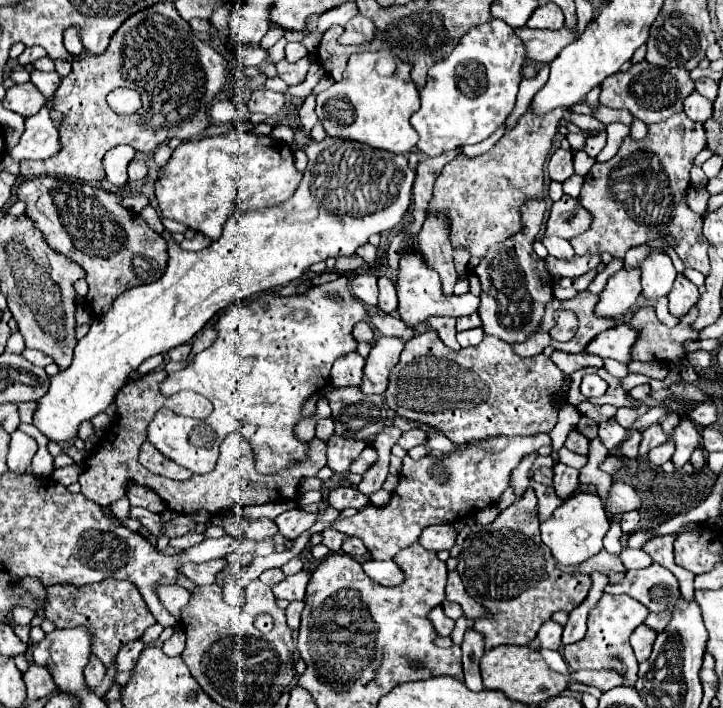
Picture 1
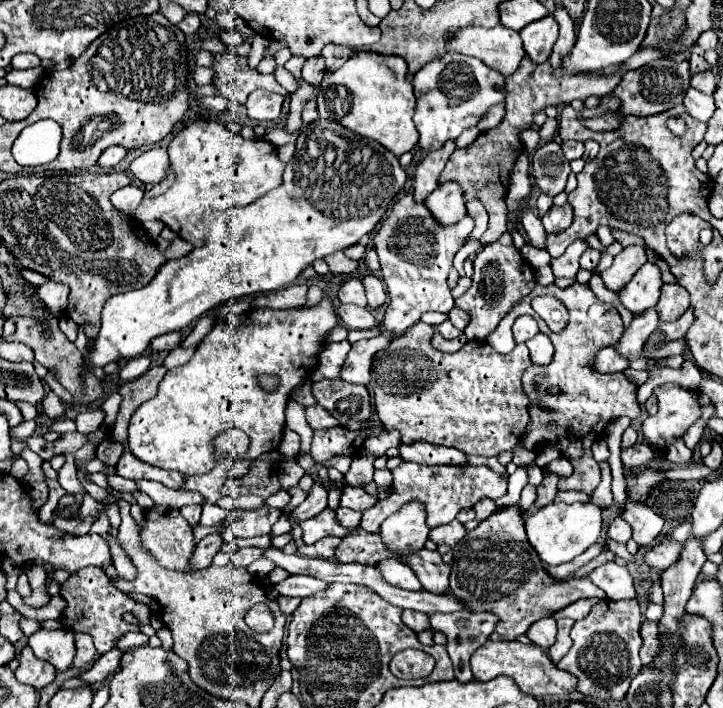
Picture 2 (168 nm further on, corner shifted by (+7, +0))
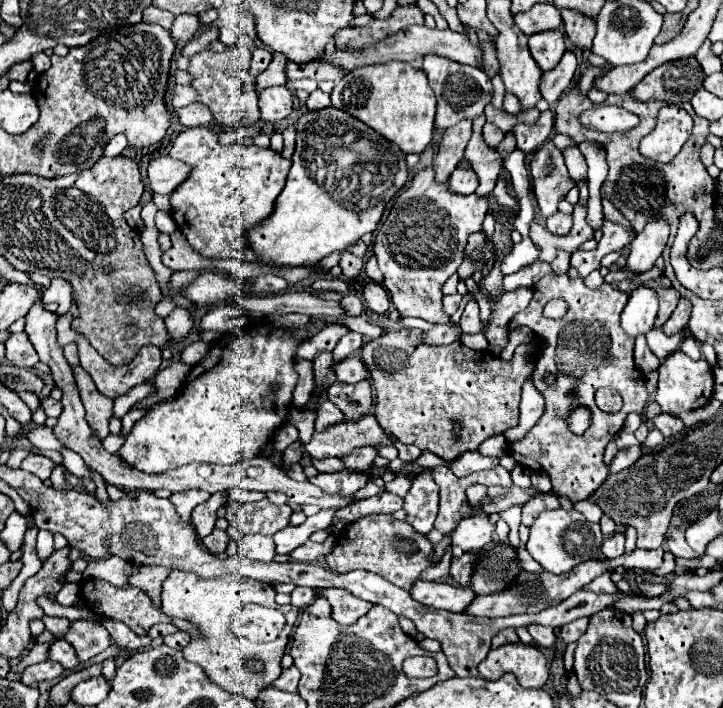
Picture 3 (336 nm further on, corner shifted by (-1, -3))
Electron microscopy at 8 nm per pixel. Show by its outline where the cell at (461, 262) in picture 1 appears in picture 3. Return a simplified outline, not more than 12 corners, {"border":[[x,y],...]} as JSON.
{"border":[[484,116],[474,120],[464,156],[480,184],[476,194],[490,196],[502,158],[484,144]]}

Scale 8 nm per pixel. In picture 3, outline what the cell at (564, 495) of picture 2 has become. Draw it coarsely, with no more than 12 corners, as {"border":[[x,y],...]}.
{"border":[[588,500],[574,503],[586,520],[599,523],[603,512]]}

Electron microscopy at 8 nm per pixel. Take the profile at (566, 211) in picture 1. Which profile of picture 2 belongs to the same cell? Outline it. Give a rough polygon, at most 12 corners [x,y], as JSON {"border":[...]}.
{"border":[[552,207],[542,225],[546,233],[560,233],[572,223],[572,207]]}

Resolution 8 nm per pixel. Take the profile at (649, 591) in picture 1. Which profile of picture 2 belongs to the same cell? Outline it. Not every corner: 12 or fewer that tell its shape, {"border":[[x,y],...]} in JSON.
{"border":[[514,505],[452,549],[450,589],[500,617],[498,641],[578,599],[590,579],[554,581]]}

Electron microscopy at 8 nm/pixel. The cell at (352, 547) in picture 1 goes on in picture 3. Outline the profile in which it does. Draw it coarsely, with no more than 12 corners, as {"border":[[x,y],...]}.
{"border":[[336,536],[322,544],[306,540],[292,550],[290,560],[316,562],[336,546]]}

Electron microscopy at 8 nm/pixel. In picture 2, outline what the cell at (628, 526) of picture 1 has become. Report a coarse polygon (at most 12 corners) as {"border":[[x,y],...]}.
{"border":[[624,519],[608,525],[608,541],[626,543],[632,537],[632,529]]}

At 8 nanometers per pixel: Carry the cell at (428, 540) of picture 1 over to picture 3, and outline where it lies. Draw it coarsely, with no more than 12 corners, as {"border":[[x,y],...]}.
{"border":[[468,516],[450,534],[452,546],[480,550],[492,540],[488,516]]}

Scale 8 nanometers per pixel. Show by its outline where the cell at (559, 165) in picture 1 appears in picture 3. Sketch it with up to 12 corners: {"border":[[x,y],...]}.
{"border":[[544,142],[530,174],[540,214],[548,218],[576,186],[562,152]]}

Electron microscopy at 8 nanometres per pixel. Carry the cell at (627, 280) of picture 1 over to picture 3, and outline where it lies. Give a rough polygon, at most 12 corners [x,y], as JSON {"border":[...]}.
{"border":[[650,222],[630,244],[620,272],[654,268],[668,240],[668,224]]}

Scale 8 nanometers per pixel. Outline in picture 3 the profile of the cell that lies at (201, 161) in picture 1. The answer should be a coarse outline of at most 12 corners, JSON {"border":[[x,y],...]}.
{"border":[[182,130],[170,216],[206,258],[252,262],[290,160]]}

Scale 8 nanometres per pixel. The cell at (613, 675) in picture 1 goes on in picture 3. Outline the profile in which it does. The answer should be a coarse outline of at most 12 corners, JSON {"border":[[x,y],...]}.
{"border":[[532,644],[492,648],[478,664],[486,680],[512,672],[524,688],[544,688],[548,660]]}

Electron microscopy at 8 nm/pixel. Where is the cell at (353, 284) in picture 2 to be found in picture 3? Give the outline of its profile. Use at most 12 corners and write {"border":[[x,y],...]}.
{"border":[[354,294],[340,300],[348,316],[360,316],[364,304]]}

